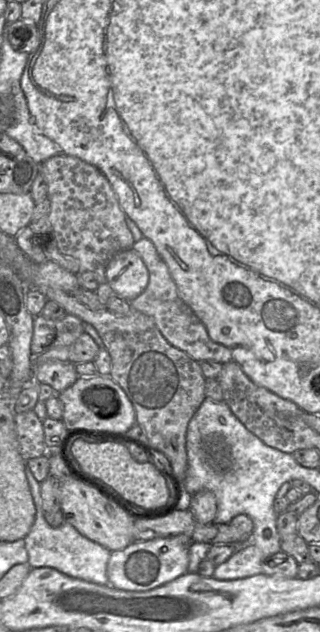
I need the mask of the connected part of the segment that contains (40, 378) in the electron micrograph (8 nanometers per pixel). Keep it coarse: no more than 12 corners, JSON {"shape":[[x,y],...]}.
{"shape":[[47,361],[35,368],[34,381],[59,394],[78,377],[74,363]]}

